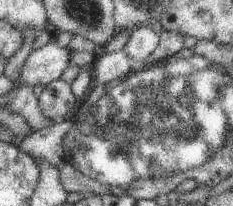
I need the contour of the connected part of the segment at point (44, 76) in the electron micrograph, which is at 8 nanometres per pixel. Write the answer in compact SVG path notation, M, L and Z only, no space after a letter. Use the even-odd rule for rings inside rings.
M54 40L39 49L35 49L23 69L21 69L21 83L25 85L45 85L61 78L71 59L71 51L61 47Z

